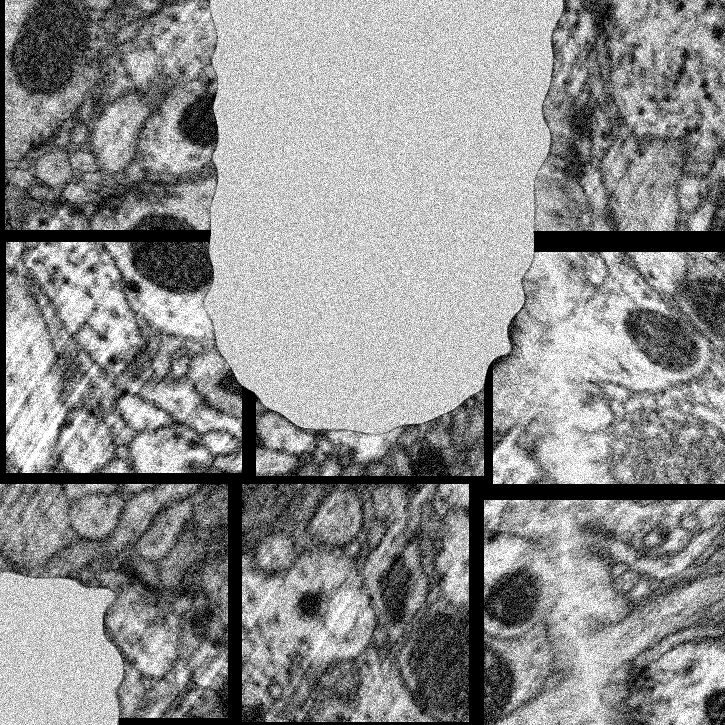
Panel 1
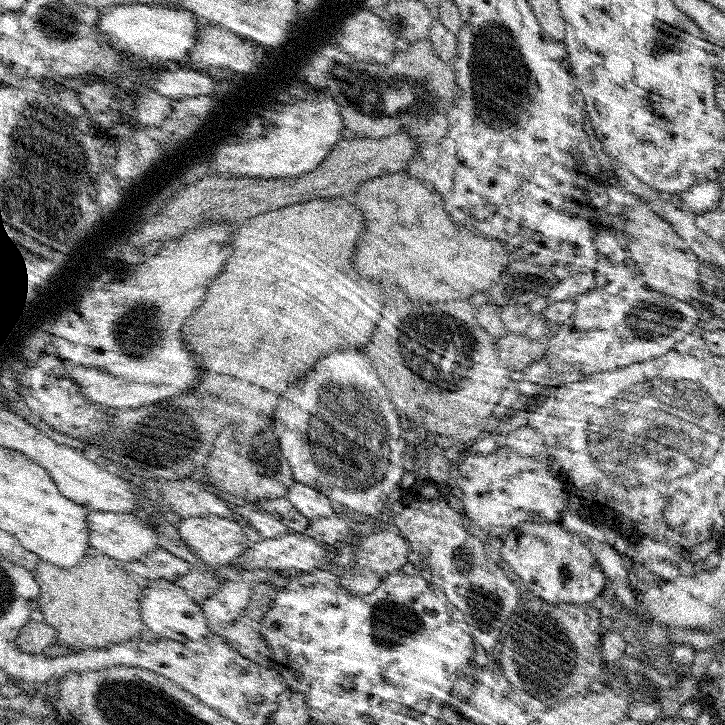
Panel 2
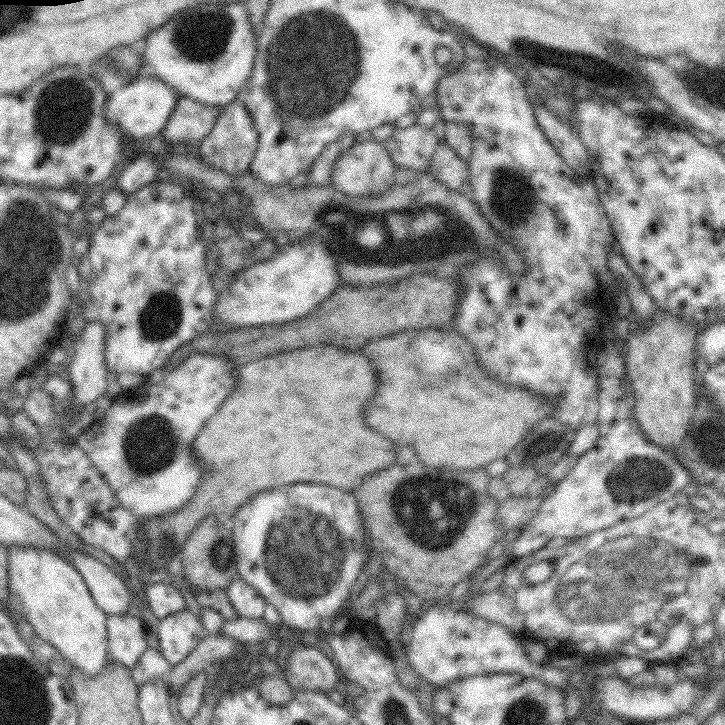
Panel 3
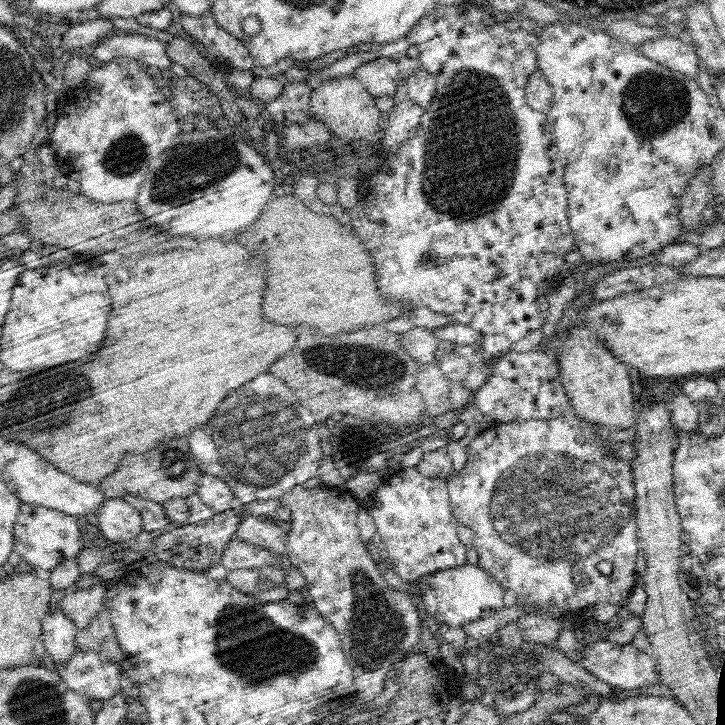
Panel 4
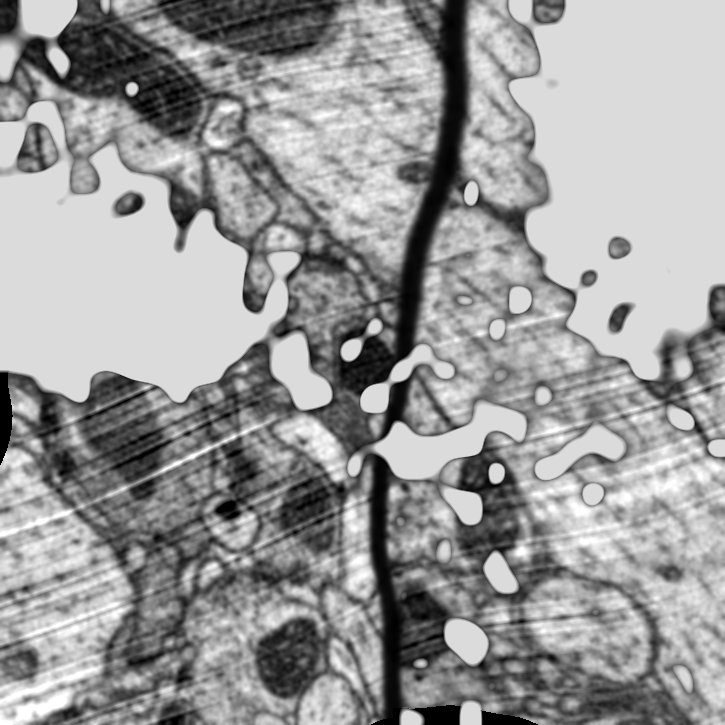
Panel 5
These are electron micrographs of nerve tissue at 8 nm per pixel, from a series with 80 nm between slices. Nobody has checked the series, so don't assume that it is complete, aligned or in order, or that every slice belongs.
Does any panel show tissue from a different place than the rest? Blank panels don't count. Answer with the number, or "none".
5

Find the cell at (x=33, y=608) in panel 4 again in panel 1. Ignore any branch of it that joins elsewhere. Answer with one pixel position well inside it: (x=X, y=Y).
(x=30, y=523)

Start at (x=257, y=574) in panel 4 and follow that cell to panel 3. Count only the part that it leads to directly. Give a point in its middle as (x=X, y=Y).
(x=276, y=690)

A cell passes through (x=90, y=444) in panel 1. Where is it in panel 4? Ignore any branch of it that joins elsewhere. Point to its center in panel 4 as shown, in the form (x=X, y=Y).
(x=45, y=537)

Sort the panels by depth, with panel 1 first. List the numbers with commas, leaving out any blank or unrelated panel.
1, 3, 2, 4

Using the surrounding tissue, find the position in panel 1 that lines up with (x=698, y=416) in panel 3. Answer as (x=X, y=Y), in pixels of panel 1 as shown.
(x=695, y=278)

